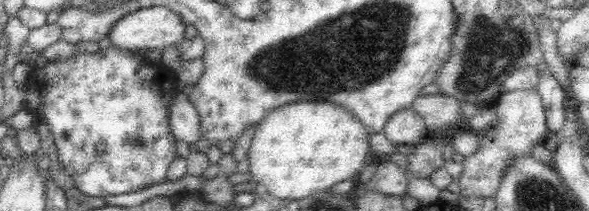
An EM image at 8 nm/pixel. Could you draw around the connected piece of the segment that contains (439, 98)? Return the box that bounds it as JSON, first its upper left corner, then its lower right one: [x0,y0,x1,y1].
[410,94,463,133]

